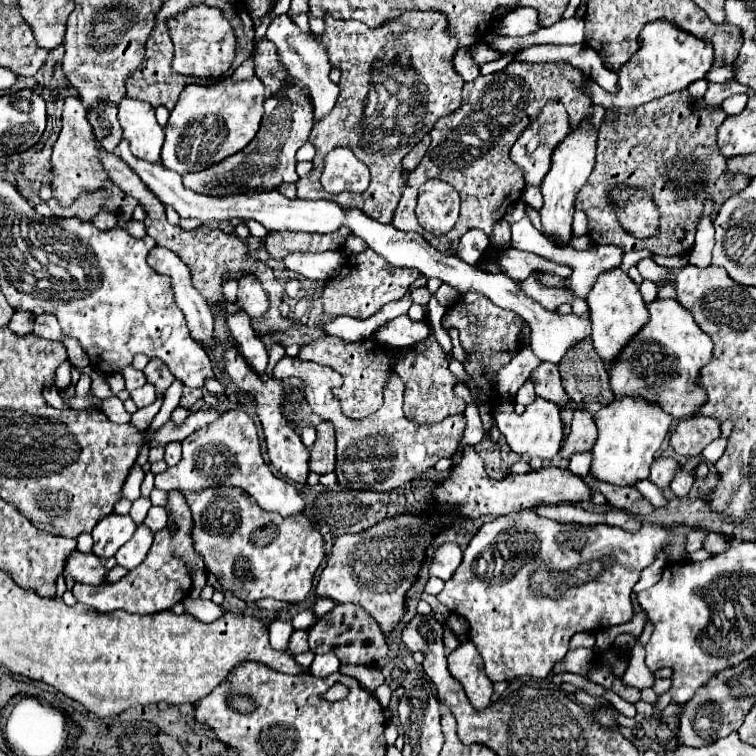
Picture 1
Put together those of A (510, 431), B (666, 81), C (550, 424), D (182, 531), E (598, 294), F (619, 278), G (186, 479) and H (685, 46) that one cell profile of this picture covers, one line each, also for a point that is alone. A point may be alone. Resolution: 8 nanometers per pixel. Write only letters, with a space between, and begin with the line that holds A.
A C
B H
D
E F
G

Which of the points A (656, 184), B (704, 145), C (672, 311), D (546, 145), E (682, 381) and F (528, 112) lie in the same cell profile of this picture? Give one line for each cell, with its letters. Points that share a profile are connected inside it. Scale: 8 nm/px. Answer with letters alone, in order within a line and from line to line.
A B
C E
D
F

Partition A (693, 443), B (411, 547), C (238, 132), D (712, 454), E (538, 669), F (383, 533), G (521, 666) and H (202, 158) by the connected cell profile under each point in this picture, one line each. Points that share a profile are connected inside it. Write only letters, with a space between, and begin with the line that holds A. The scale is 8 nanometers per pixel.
A
B F
C H
D
E G

